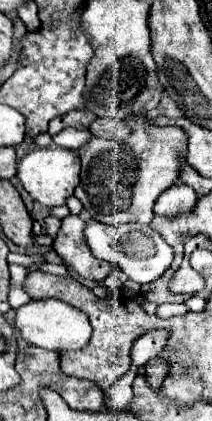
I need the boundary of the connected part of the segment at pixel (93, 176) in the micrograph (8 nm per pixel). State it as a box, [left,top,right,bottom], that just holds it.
[74,116,186,224]

